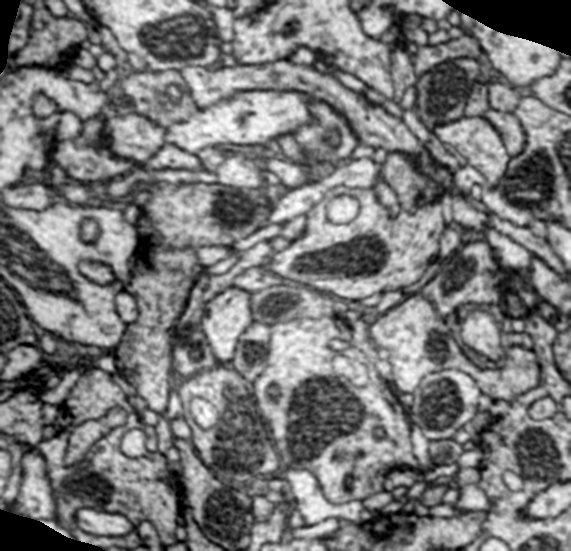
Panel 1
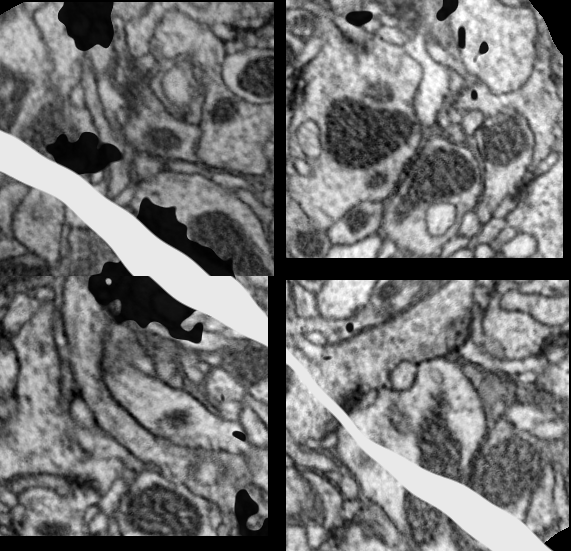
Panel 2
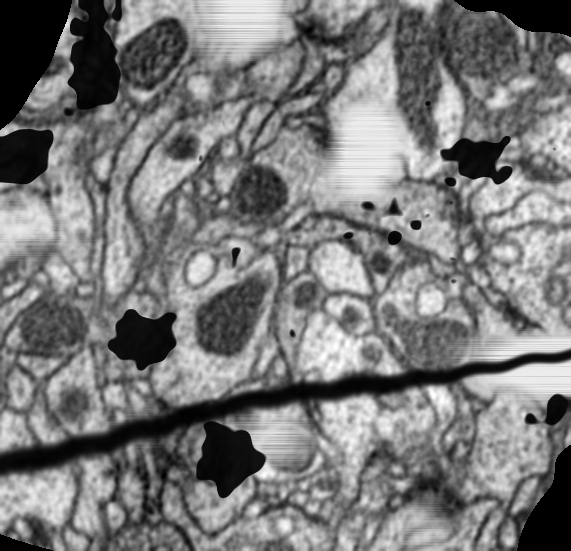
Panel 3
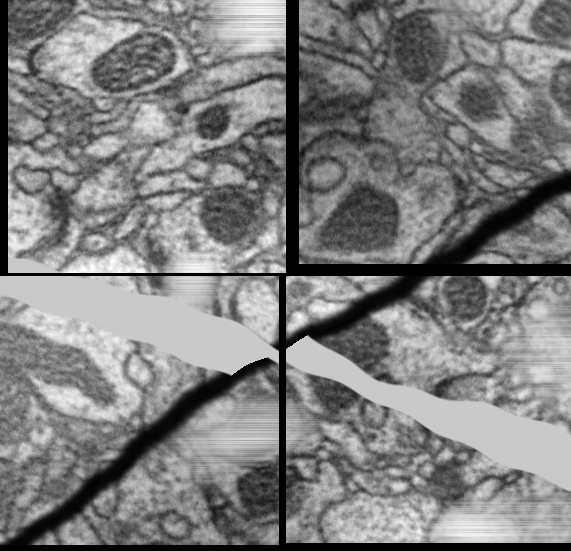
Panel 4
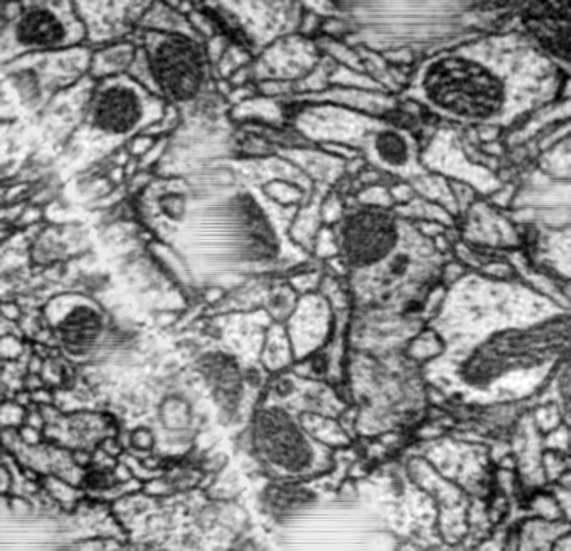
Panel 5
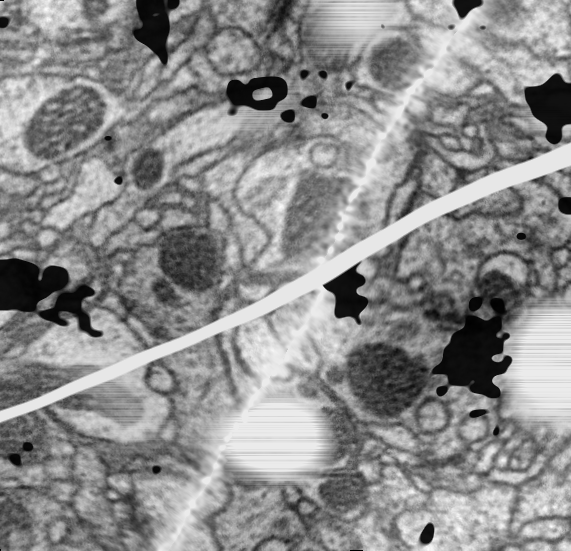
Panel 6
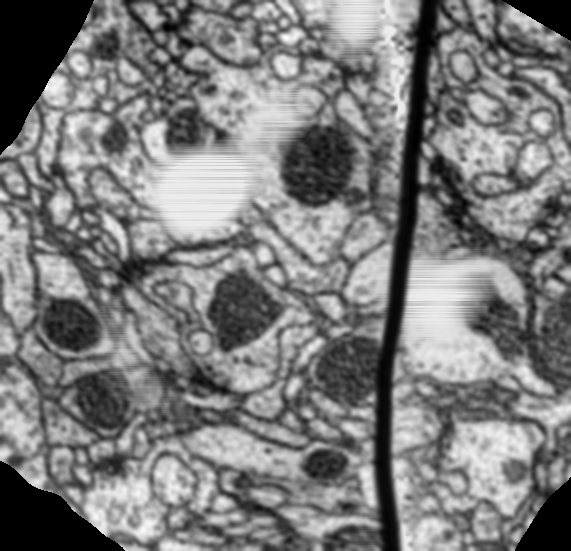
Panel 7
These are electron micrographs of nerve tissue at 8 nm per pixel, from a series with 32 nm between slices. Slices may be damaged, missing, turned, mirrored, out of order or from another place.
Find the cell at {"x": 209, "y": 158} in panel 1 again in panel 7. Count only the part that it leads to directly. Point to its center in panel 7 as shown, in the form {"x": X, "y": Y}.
{"x": 357, "y": 429}

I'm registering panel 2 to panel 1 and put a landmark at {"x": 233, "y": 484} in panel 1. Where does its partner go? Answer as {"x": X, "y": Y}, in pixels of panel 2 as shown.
{"x": 476, "y": 155}

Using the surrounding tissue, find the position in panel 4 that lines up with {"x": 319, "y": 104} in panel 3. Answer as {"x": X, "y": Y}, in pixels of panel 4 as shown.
{"x": 125, "y": 239}

